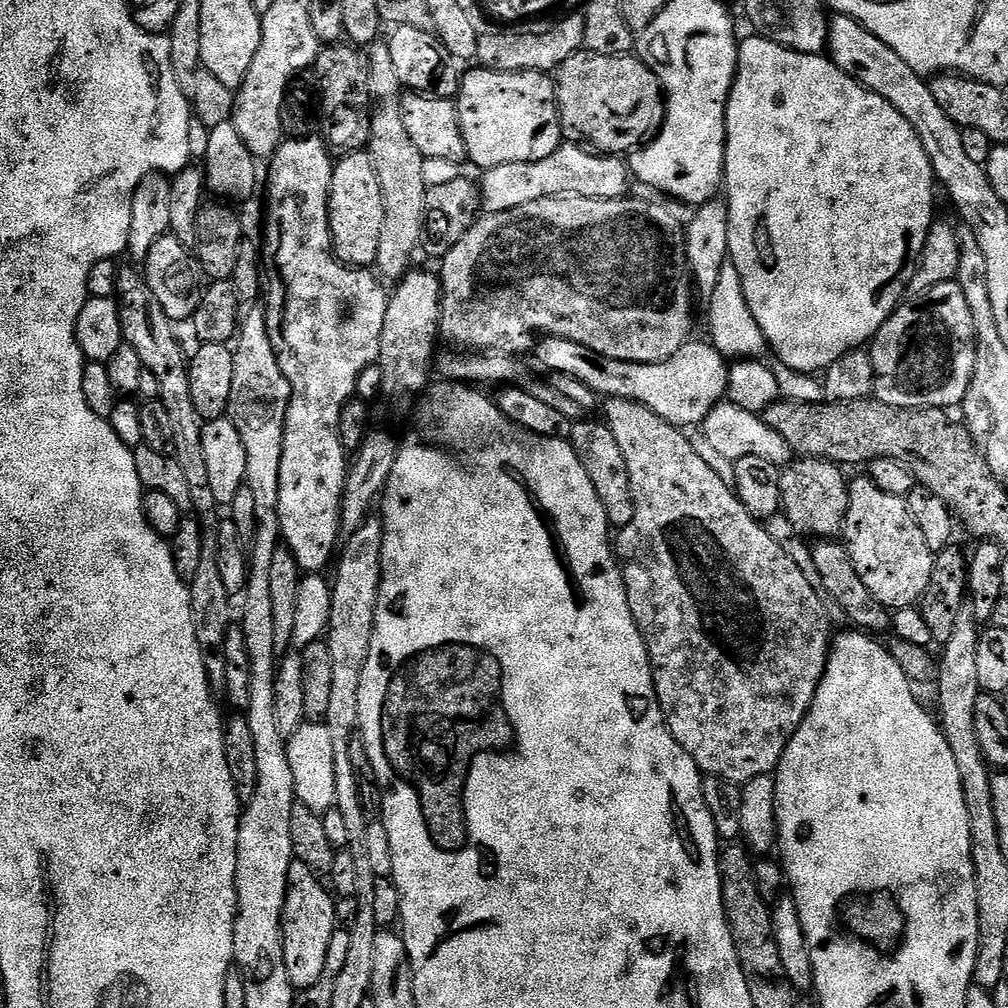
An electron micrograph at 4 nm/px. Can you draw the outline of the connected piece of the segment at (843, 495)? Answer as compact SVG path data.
M797 459L787 465L780 473L780 485L782 486L782 515L786 517L791 526L794 526L798 534L803 538L836 538L844 531L844 519L848 509L849 477L844 477L845 469L839 464L832 464L829 460Z

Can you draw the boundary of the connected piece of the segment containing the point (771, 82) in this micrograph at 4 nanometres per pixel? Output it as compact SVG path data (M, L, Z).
M752 34L749 37L749 40L741 39L738 44L736 76L732 79L732 89L728 95L728 109L724 115L724 178L722 188L725 193L728 191L728 196L726 195L728 206L728 255L730 263L738 270L738 278L742 278L742 290L746 294L750 314L754 314L754 322L758 322L768 347L772 350L772 355L778 357L782 363L790 366L790 370L795 372L820 374L823 373L825 368L830 367L835 360L842 358L842 354L867 345L872 337L876 335L877 330L892 317L893 312L900 307L905 299L908 284L914 278L920 263L920 255L926 246L926 234L930 234L930 226L934 223L932 211L936 208L938 181L935 174L932 173L930 158L926 154L926 150L922 150L922 138L918 138L914 126L910 126L910 122L906 122L906 118L902 118L902 114L898 114L898 110L894 110L894 106L890 106L890 102L886 102L886 98L866 90L857 80L850 78L842 70L838 70L838 66L827 55L817 54L811 56L810 54L802 54L801 52L795 52L792 48L784 48L780 44L775 44L773 40L766 40L762 36Z

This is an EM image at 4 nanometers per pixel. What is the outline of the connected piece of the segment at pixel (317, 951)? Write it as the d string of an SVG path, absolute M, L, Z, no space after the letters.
M293 859L286 886L286 902L280 923L284 935L284 961L286 974L293 989L303 990L314 986L326 970L326 950L330 950L330 938L338 931L336 900L321 877L306 862Z

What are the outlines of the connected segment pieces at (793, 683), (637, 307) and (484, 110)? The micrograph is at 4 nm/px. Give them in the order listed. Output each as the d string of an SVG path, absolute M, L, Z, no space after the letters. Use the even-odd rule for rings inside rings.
M614 398L605 399L603 404L605 416L603 419L626 457L630 490L634 494L634 518L630 518L630 526L619 529L617 536L620 537L615 537L614 551L618 557L620 570L624 574L628 605L634 614L634 622L640 628L644 644L648 647L656 697L661 710L664 711L664 723L668 725L672 737L684 747L686 754L694 758L694 762L705 777L720 777L732 784L742 786L750 782L750 778L772 776L776 767L780 765L788 739L796 733L802 718L806 718L828 665L834 631L832 632L832 624L828 621L828 612L824 609L825 601L821 593L816 592L809 582L806 582L805 575L798 570L797 563L778 546L778 543L774 542L774 539L770 538L767 527L761 521L755 520L746 510L746 506L742 506L735 491L728 488L717 474L698 458L689 437L681 429L658 418L654 410L638 402Z
M555 196L542 198L538 202L529 202L527 206L518 206L514 210L484 214L476 221L476 225L442 258L444 264L438 268L442 299L440 301L440 336L448 339L449 345L460 350L476 352L504 352L508 356L519 357L520 352L531 353L538 343L540 332L544 336L566 338L570 342L578 342L594 354L602 354L606 358L618 358L622 362L638 362L639 364L661 364L666 362L682 346L689 343L692 332L692 296L694 285L692 271L688 268L688 255L684 245L685 225L670 214L663 203L651 204L639 198L621 198L619 200L595 200L581 196Z
M479 66L473 69L473 72L463 73L460 94L456 100L462 138L466 138L468 160L476 163L480 170L487 170L506 162L534 162L550 158L550 154L554 154L554 150L558 150L562 143L560 107L556 105L553 77L542 72L495 72Z

